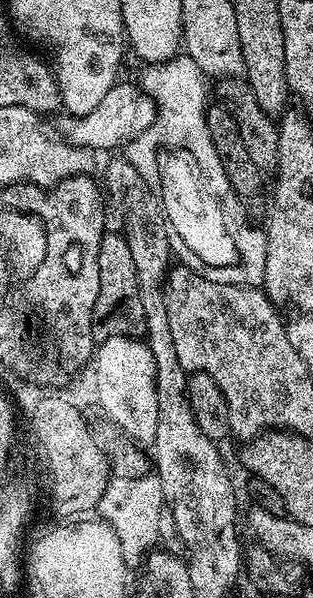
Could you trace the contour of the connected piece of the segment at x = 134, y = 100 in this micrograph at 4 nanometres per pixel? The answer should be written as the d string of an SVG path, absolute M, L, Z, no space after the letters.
M118 83L107 91L107 96L91 111L82 117L72 115L62 116L60 136L70 141L72 145L81 145L90 151L97 149L113 149L116 145L128 146L141 133L149 130L157 117L157 106L154 101L141 90L140 84L124 85Z

